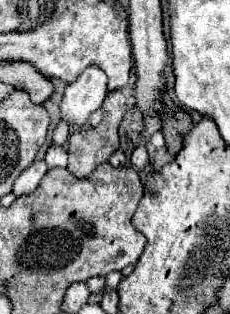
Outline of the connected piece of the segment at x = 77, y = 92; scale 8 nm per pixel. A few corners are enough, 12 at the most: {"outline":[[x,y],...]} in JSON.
{"outline":[[89,66],[69,82],[61,120],[79,130],[107,96],[107,76]]}

